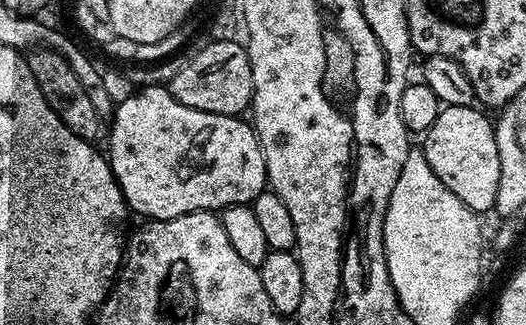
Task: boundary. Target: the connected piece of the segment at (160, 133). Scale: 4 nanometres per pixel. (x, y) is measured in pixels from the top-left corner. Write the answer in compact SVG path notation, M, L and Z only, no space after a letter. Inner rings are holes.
M141 86L114 108L109 120L111 151L109 162L117 177L117 185L128 208L148 220L181 217L186 211L218 212L238 203L254 204L255 198L268 186L265 157L255 135L255 128L246 118L218 115L201 109L189 109L171 95L166 86Z

